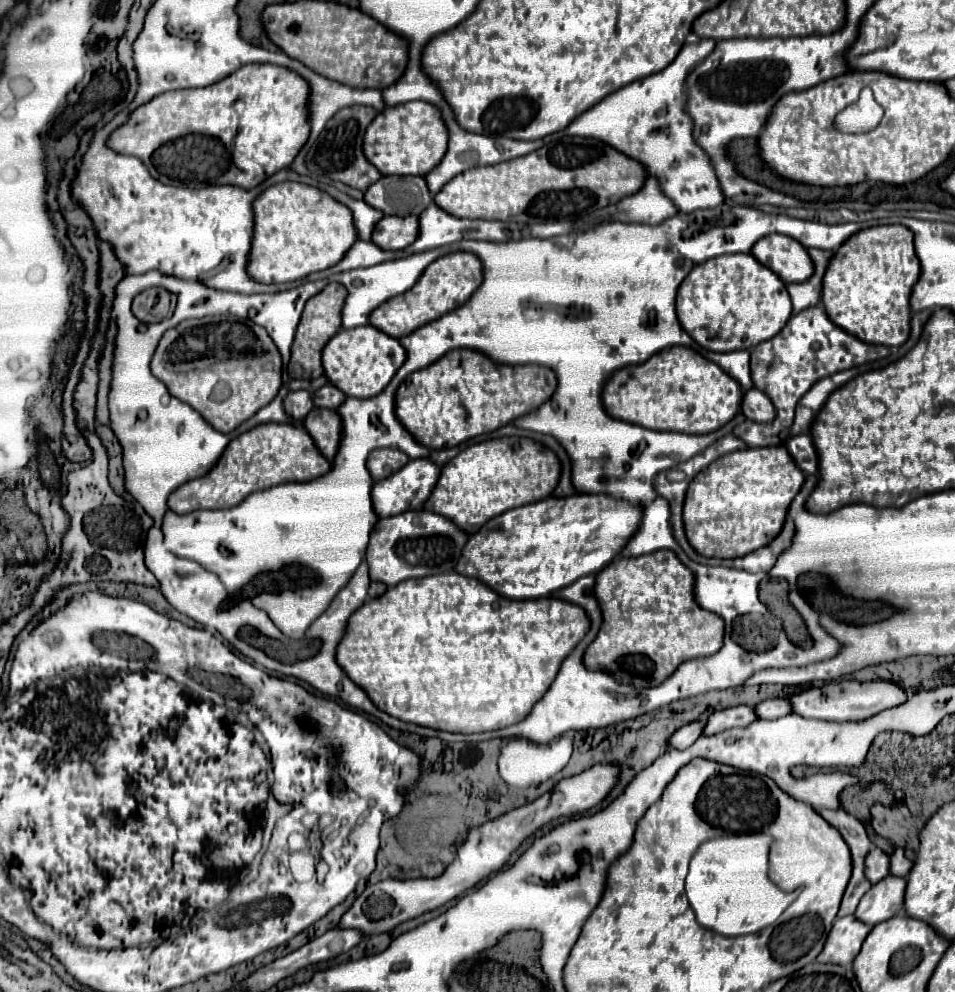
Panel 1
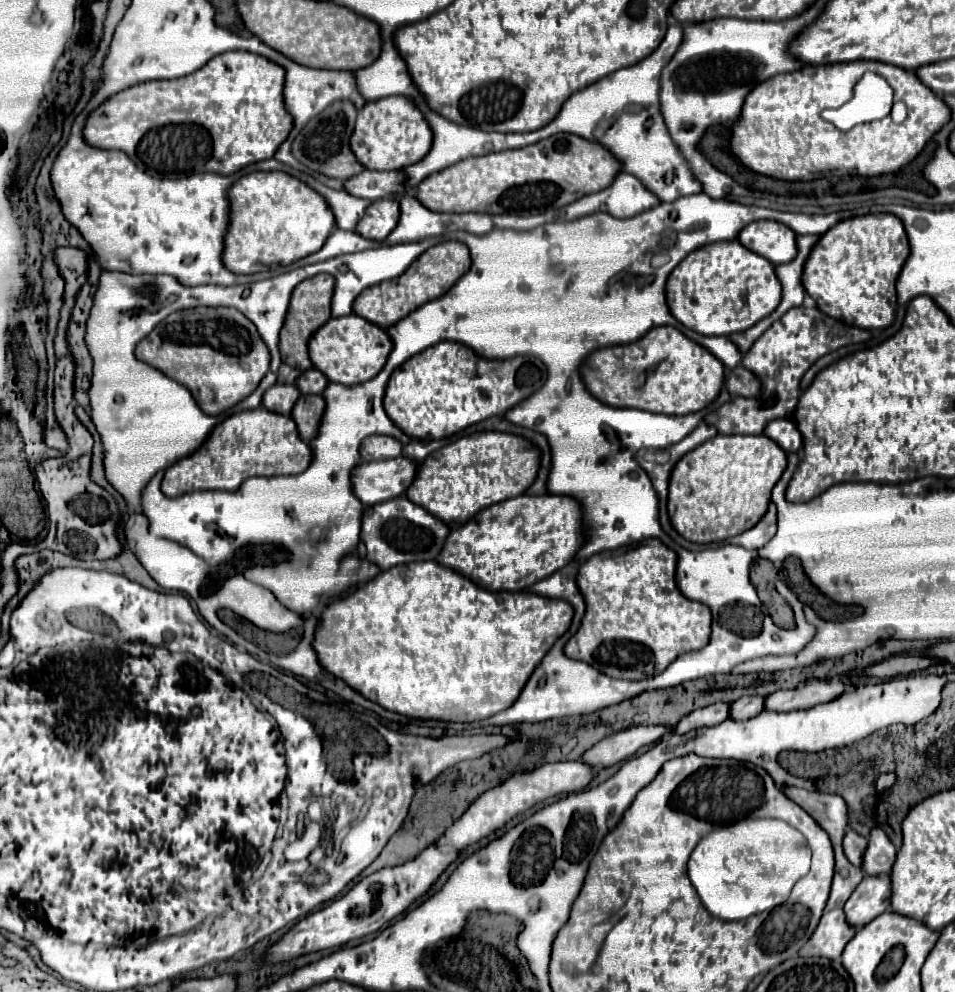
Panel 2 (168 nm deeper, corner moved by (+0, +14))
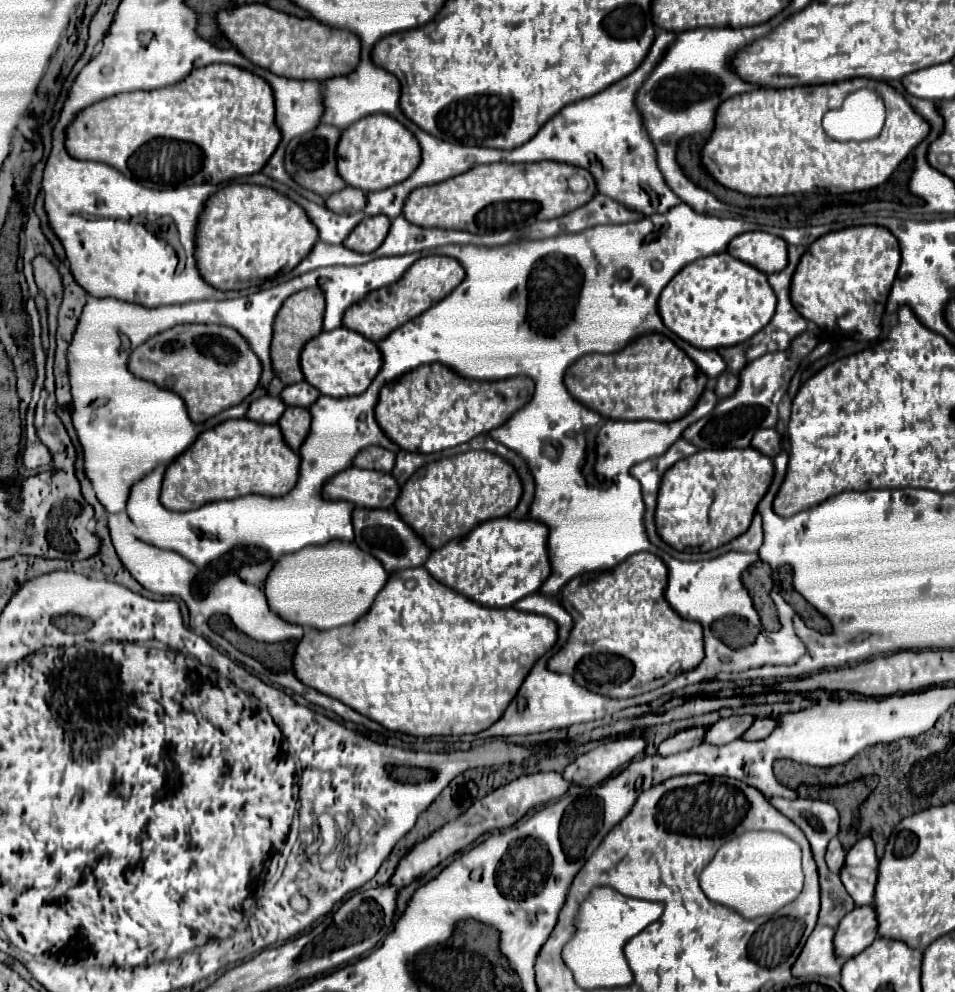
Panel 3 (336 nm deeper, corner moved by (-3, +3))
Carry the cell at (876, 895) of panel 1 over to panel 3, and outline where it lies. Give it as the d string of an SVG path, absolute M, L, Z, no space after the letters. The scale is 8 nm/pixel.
M866 904L866 906L854 908L842 918L836 930L834 946L838 956L848 960L860 954L864 948L868 948L876 936L878 936L876 908L874 904Z

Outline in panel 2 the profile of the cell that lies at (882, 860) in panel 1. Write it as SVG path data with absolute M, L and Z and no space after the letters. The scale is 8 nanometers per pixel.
M853 829L845 831L843 849L845 849L845 857L849 859L849 863L859 867L859 863L861 863L861 849L865 849L865 837L857 835Z

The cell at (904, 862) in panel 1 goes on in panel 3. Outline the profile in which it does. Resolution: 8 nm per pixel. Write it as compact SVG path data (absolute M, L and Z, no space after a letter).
M860 838L846 856L846 864L840 872L842 884L854 898L856 906L870 904L876 892L876 874L880 858L876 854L876 844L870 838Z

